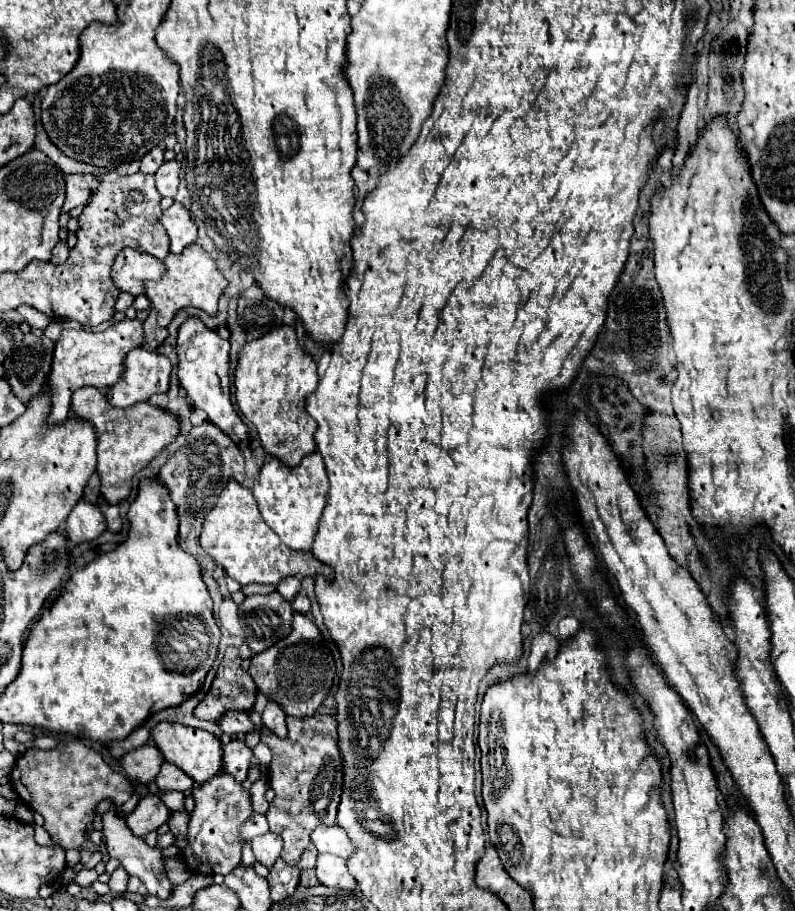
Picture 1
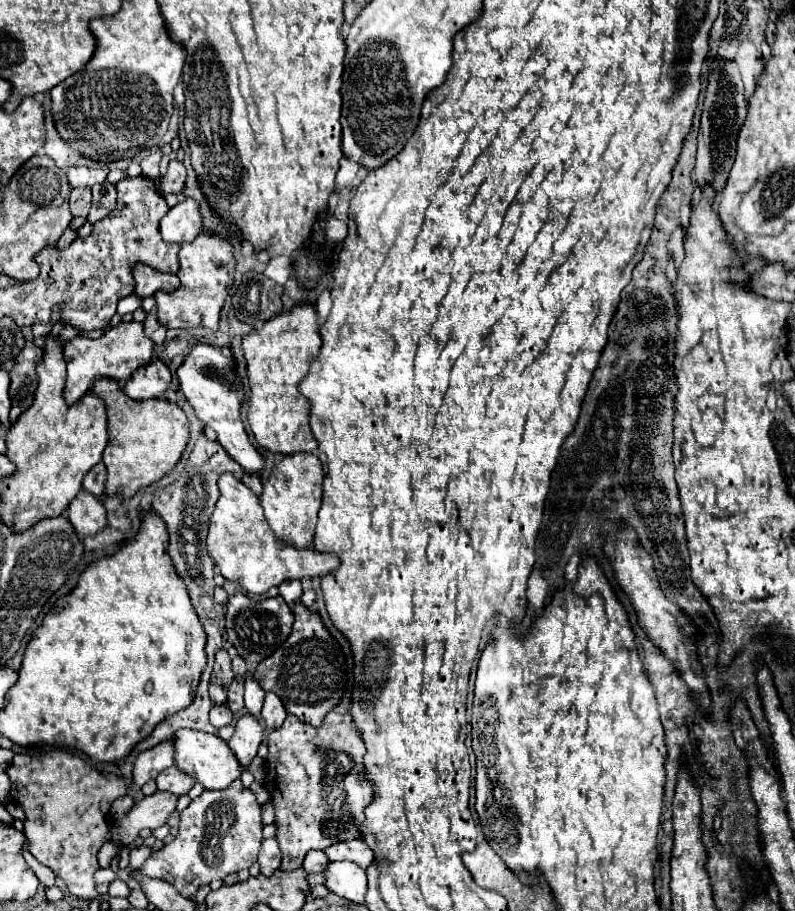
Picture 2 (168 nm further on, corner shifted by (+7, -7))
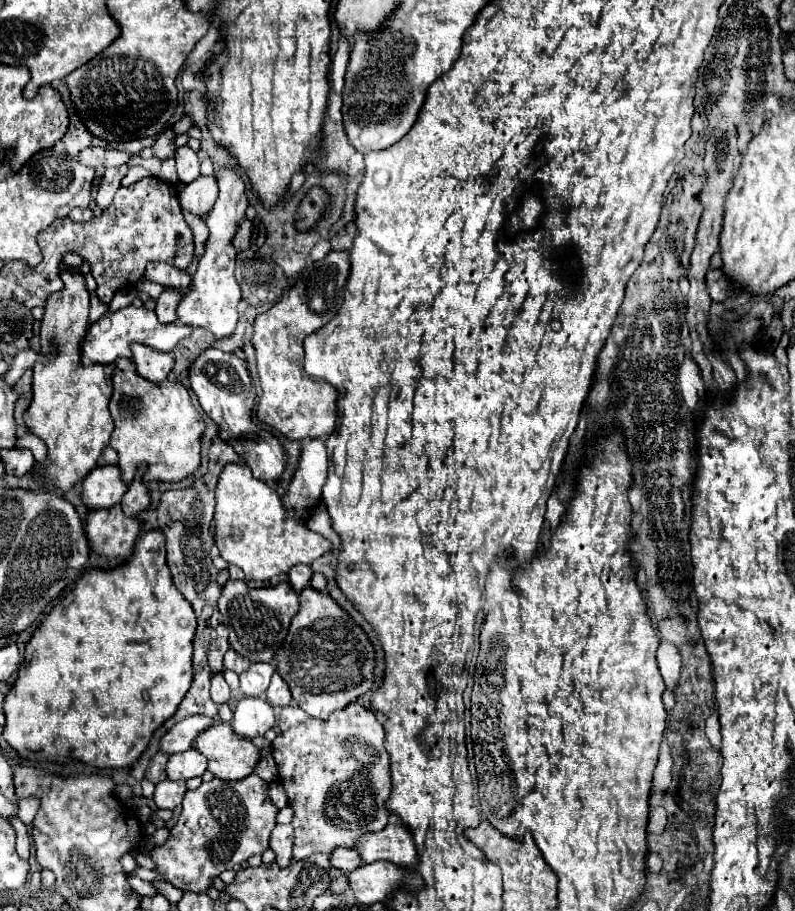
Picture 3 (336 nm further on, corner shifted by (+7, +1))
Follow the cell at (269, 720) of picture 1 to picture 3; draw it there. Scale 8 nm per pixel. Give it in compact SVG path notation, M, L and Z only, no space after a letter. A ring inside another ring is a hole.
M273 673L273 677L271 677L271 685L267 689L267 701L273 707L285 707L291 703L289 687L285 685L285 681L281 681L281 677L277 673Z

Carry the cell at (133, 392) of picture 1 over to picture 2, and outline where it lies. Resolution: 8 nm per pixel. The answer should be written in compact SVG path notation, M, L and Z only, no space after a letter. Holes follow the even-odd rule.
M155 359L149 365L135 369L133 377L125 383L123 391L131 399L137 399L137 401L153 399L153 397L163 395L169 389L169 383L171 383L169 367L161 359Z

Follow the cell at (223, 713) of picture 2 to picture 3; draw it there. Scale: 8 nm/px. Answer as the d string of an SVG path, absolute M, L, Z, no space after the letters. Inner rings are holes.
M213 675L211 679L211 699L213 703L217 705L223 705L223 703L229 703L229 685L227 681L223 679L223 675Z

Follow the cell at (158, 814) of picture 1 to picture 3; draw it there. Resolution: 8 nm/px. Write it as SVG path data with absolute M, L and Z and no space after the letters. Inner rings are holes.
M161 781L155 787L153 793L153 801L159 809L175 809L177 805L181 805L181 799L185 795L187 787L181 781Z

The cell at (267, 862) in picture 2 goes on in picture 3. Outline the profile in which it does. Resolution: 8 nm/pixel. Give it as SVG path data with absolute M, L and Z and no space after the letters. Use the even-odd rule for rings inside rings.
M275 825L271 831L269 847L275 853L275 863L279 867L287 867L291 861L291 847L293 847L293 827L291 825Z

